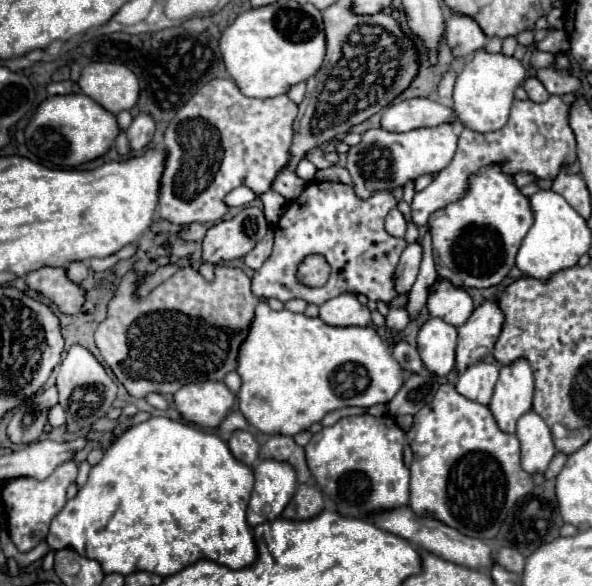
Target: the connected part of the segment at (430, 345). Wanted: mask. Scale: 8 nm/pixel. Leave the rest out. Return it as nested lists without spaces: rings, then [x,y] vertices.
[[[429,319],[417,335],[417,349],[423,359],[423,365],[433,375],[447,375],[455,365],[455,345],[457,329],[443,319]]]

